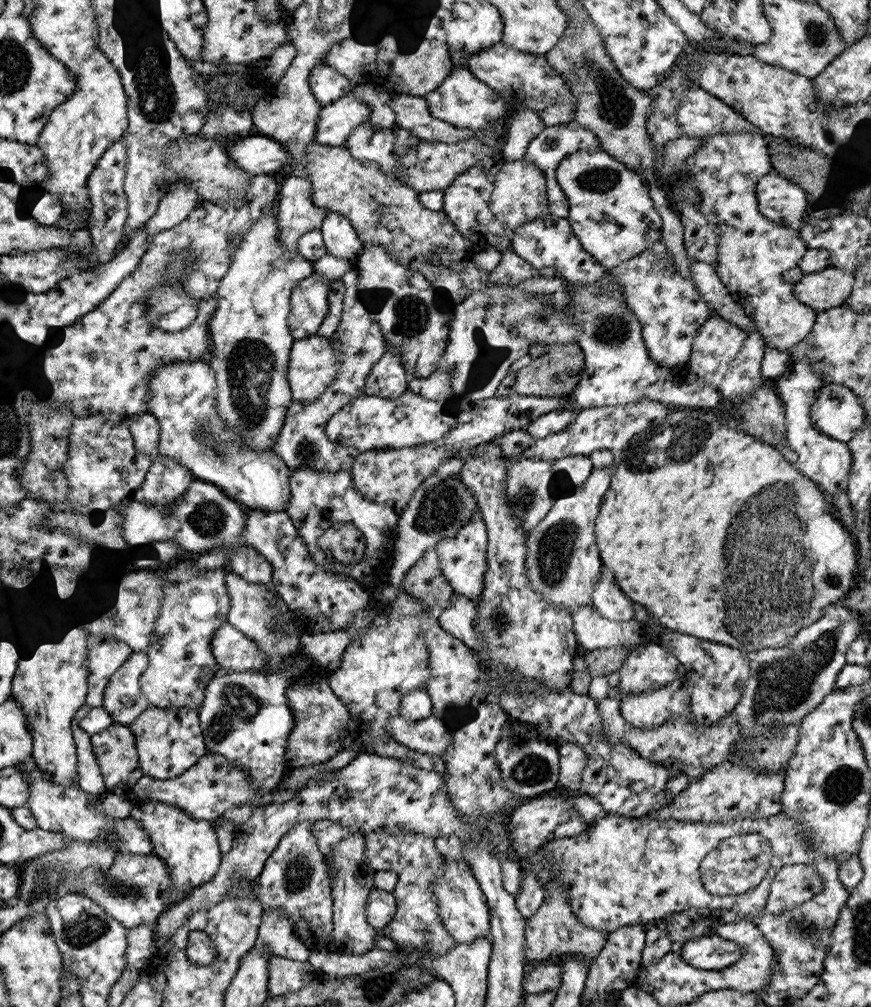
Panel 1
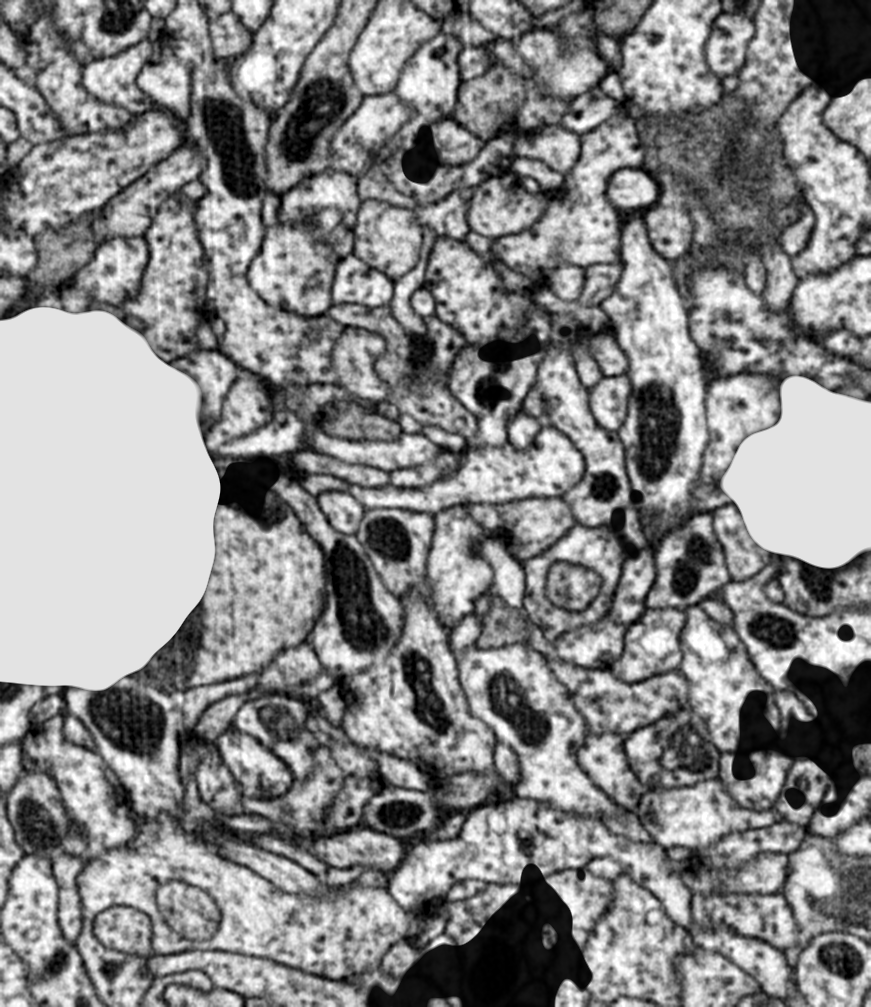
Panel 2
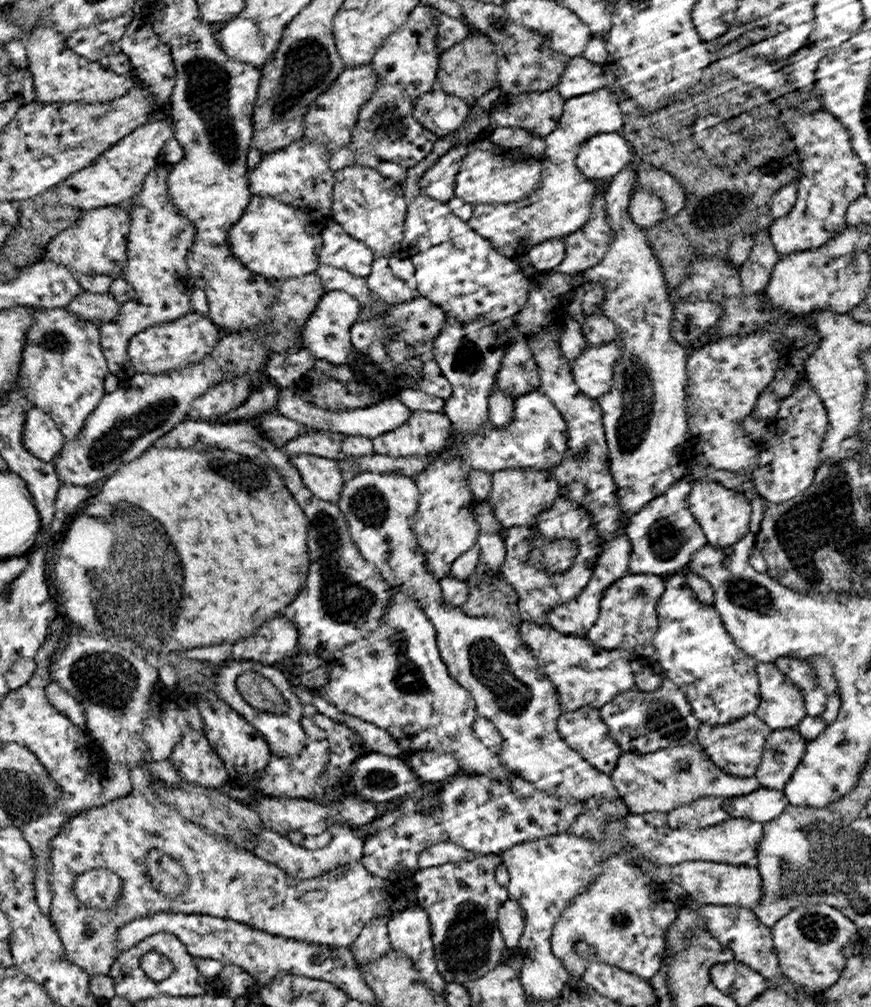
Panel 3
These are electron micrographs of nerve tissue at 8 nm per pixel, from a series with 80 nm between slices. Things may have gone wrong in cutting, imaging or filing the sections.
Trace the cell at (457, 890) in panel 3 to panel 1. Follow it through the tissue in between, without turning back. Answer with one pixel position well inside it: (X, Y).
(415, 924)

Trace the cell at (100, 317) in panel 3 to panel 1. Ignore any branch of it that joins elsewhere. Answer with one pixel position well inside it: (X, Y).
(829, 287)

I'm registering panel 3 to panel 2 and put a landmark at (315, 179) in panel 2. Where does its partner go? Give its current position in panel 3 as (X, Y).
(301, 144)

